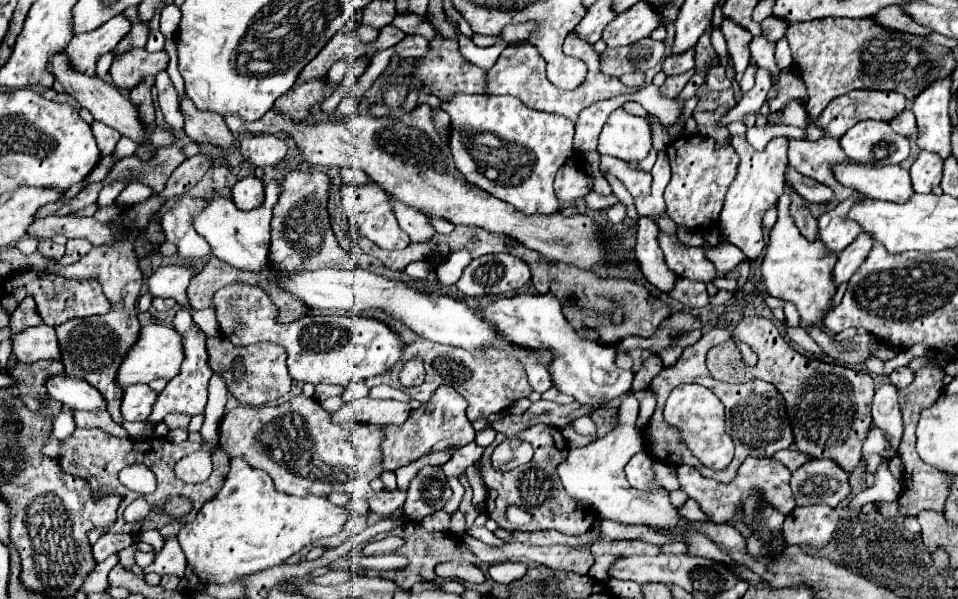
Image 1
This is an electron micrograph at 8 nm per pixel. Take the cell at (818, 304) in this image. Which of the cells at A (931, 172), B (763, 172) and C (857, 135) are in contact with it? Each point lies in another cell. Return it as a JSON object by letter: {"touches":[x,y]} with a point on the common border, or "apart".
{"A":"apart","B":{"touches":[764,246]},"C":"apart"}

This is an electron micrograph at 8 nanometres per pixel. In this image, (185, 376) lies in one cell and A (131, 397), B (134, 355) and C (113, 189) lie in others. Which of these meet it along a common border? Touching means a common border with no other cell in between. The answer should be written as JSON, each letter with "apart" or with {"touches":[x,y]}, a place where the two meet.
{"A":{"touches":[153,405]},"B":{"touches":[183,351]},"C":"apart"}

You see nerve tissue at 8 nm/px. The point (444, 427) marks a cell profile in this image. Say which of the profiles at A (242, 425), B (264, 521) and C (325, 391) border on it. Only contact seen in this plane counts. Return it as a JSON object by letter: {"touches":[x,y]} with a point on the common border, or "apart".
{"A":{"touches":[380,447]},"B":"apart","C":"apart"}

